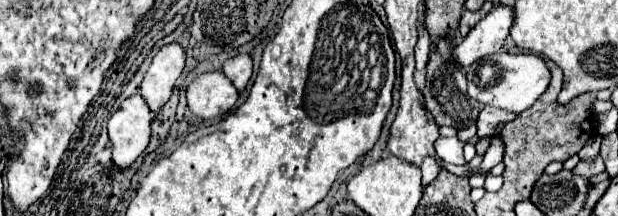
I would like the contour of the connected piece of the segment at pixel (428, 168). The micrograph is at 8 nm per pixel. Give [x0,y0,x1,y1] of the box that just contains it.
[420,157,442,187]

